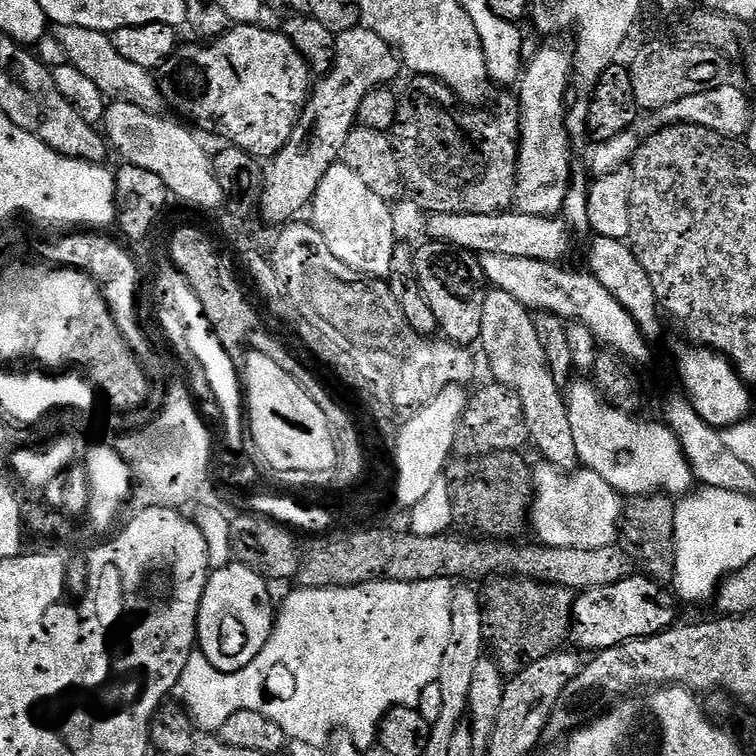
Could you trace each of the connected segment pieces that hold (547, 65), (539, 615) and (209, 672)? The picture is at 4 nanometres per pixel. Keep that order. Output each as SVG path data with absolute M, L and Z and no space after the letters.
M544 46L531 61L527 61L518 82L520 142L513 209L522 214L559 217L564 209L572 177L572 139L568 133L567 109L573 70L574 62L569 51Z
M496 582L489 584L492 585L486 590L483 589L482 592L484 639L501 672L505 674L521 672L526 666L546 658L552 652L559 652L565 647L564 639L567 641L572 631L573 592L555 584L539 582L524 582L521 583L521 588L499 588Z
M375 580L369 584L359 584L353 588L302 588L297 587L284 600L284 605L279 605L278 615L272 625L272 633L262 646L258 658L250 662L237 672L219 672L217 668L205 658L203 652L194 650L186 662L186 670L182 670L182 678L178 678L174 689L175 699L182 705L185 712L191 716L193 722L203 732L213 734L219 733L222 722L230 718L230 714L238 714L238 710L258 710L258 714L266 714L288 736L289 741L297 740L300 744L309 744L312 748L320 748L333 739L334 733L339 730L343 735L348 736L354 746L362 750L376 748L378 744L378 733L382 718L391 708L410 708L416 706L422 698L422 692L430 683L439 681L442 670L442 657L446 655L446 646L450 642L450 606L452 605L453 589L448 580L423 580L422 582L390 582L389 580Z

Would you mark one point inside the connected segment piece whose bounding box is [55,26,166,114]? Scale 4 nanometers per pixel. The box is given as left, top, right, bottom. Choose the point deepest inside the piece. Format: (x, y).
(91, 51)

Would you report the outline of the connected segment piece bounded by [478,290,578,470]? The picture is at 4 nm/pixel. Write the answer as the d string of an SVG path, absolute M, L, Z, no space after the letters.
M489 291L482 310L482 334L478 344L484 347L484 356L492 367L491 379L519 396L531 443L536 443L537 450L544 455L541 457L549 464L572 470L577 467L578 457L568 401L561 385L554 382L554 374L546 362L546 350L542 342L538 342L538 330L534 330L532 317L533 313L524 308L518 298L510 298L505 292Z

